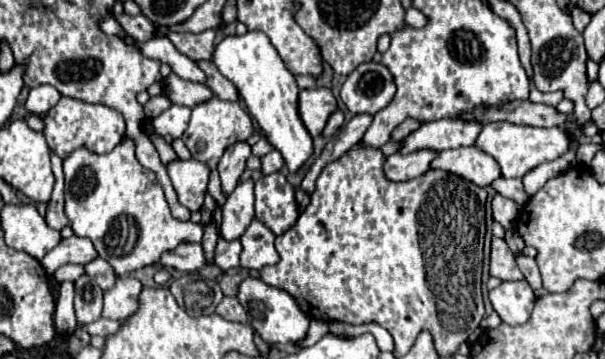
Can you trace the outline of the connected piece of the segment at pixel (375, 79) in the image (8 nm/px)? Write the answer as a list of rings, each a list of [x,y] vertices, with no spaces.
[[[364,62],[342,84],[340,98],[352,114],[376,114],[396,94],[394,76],[384,64]]]

